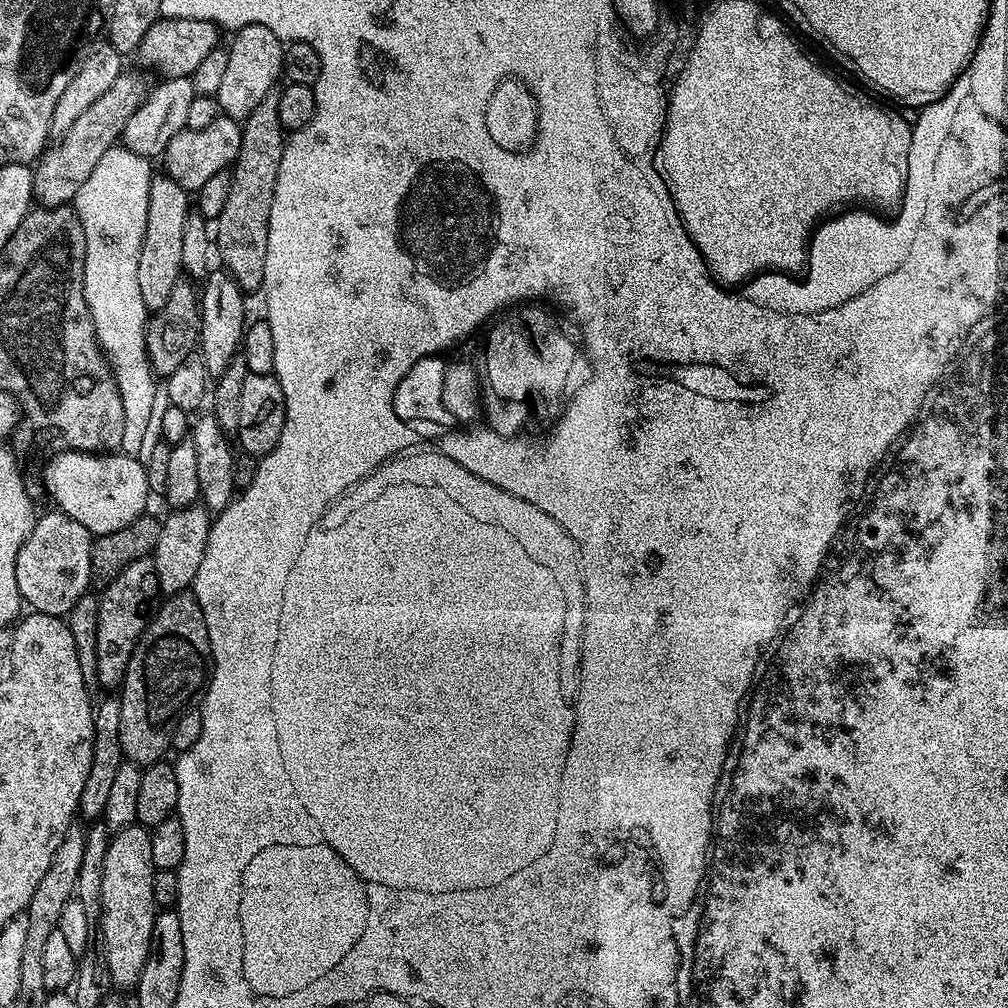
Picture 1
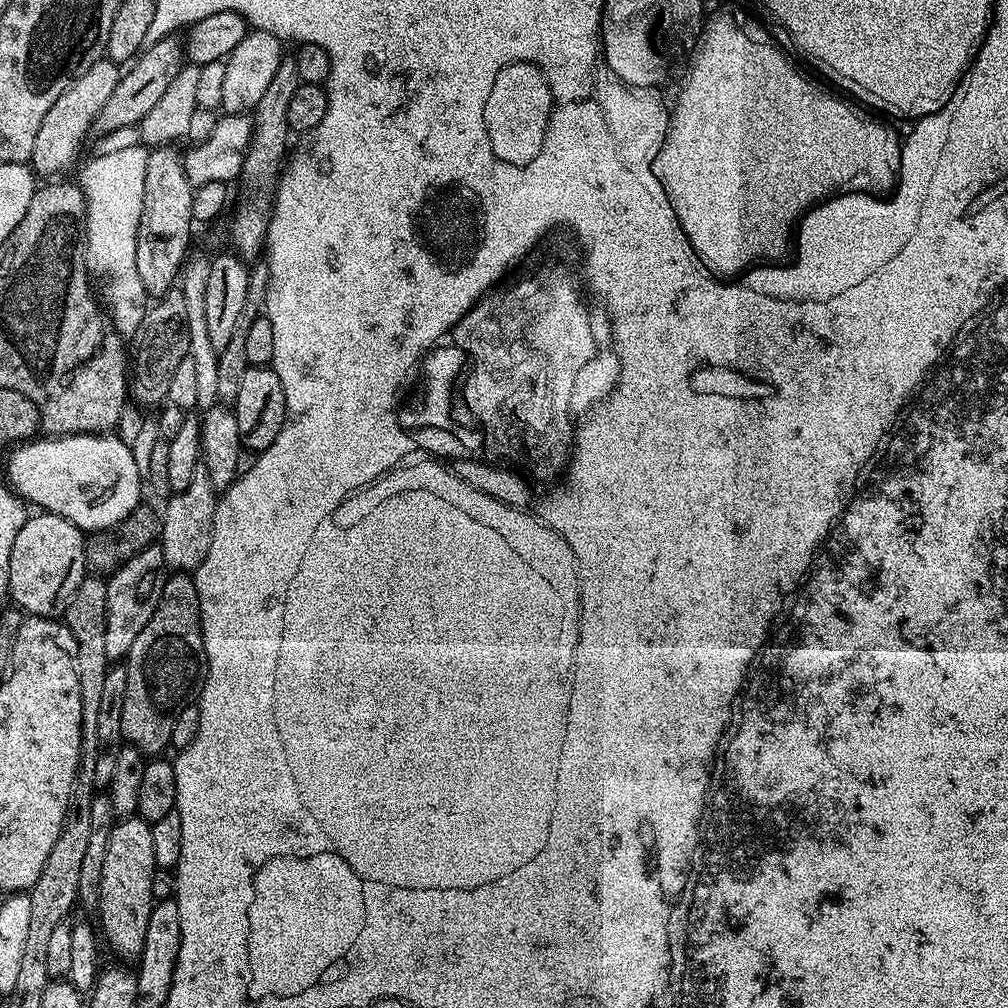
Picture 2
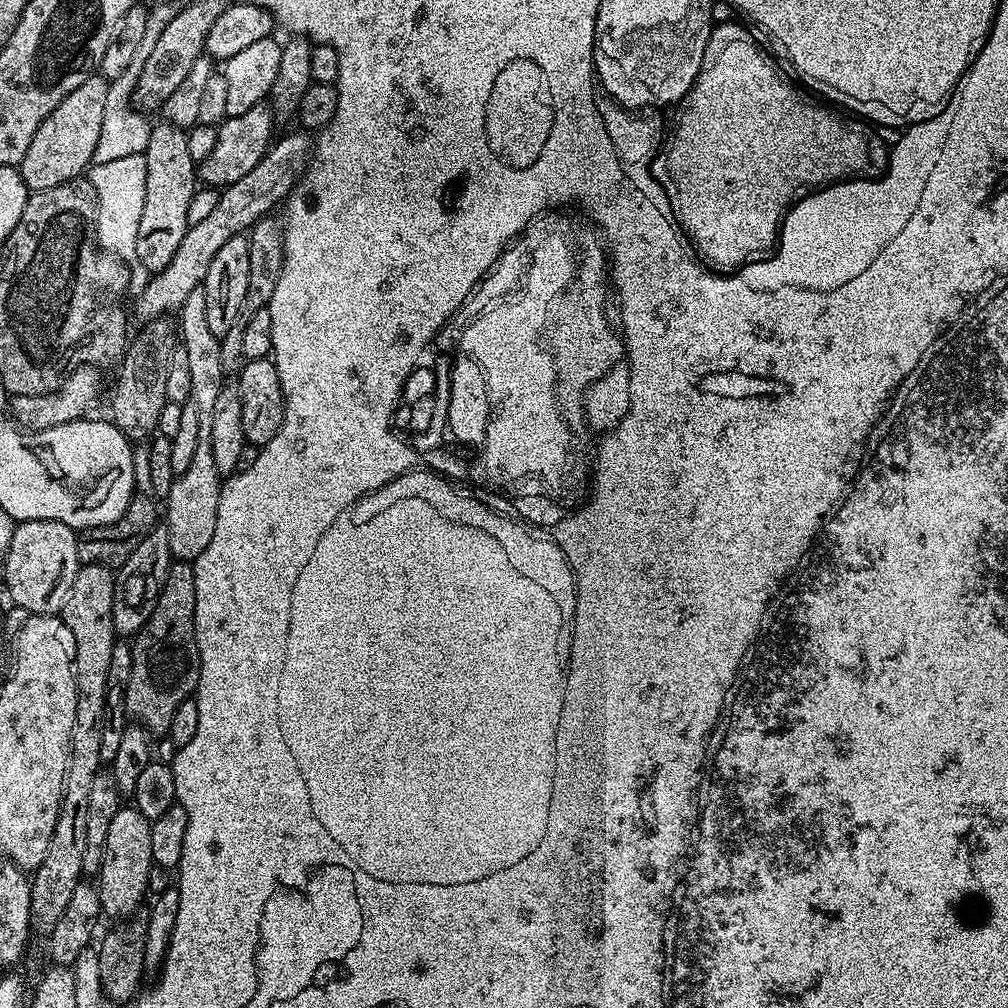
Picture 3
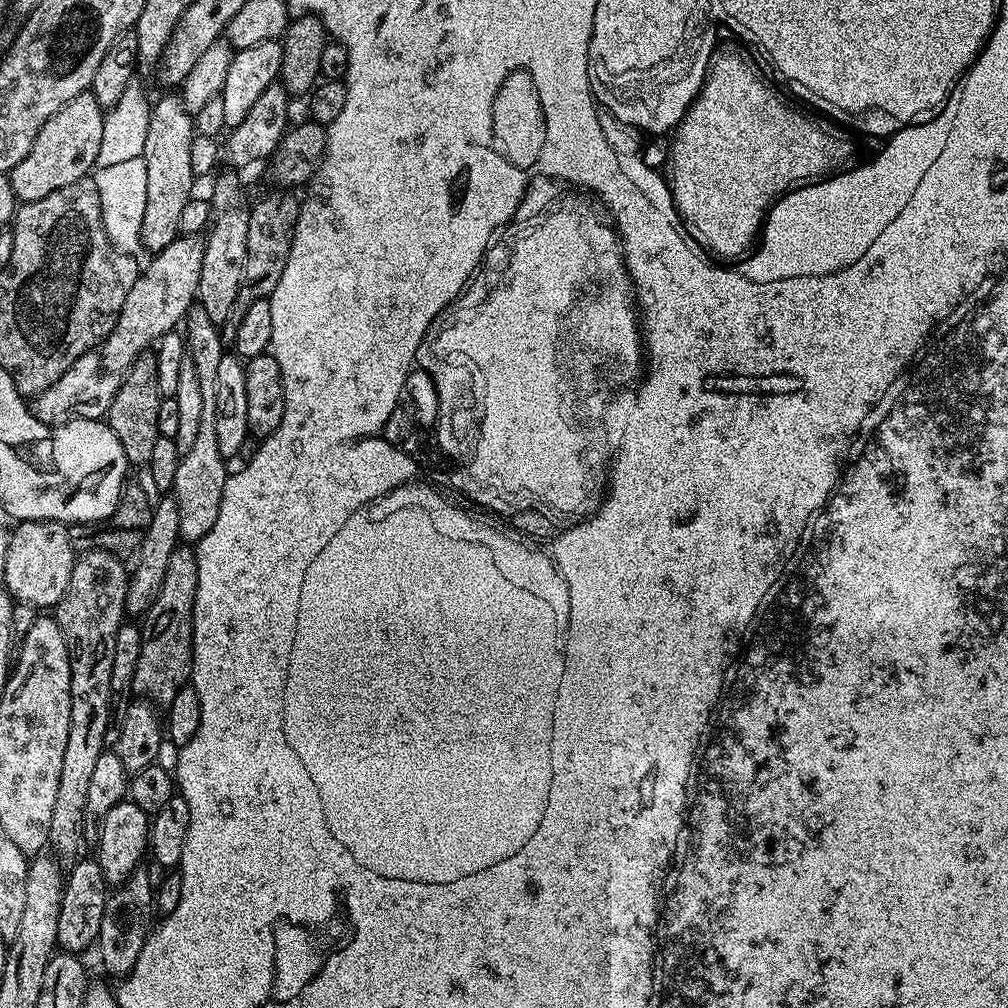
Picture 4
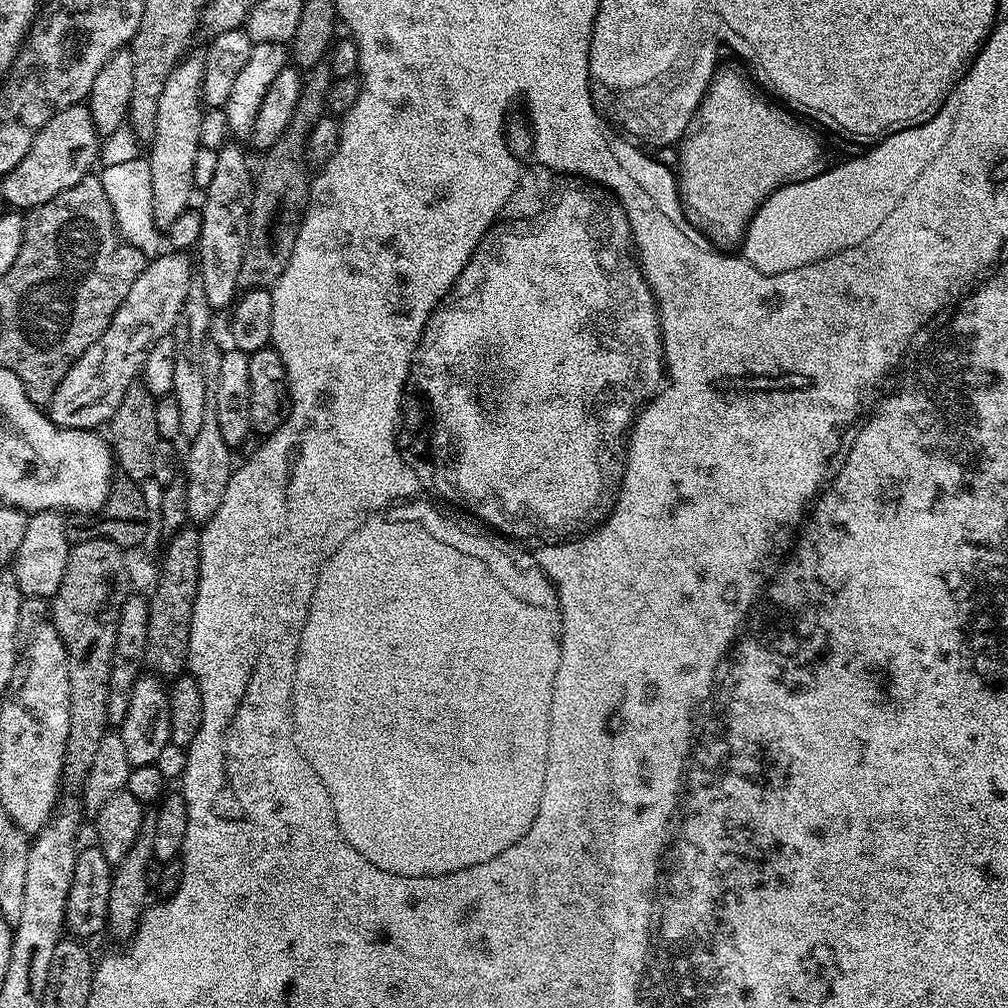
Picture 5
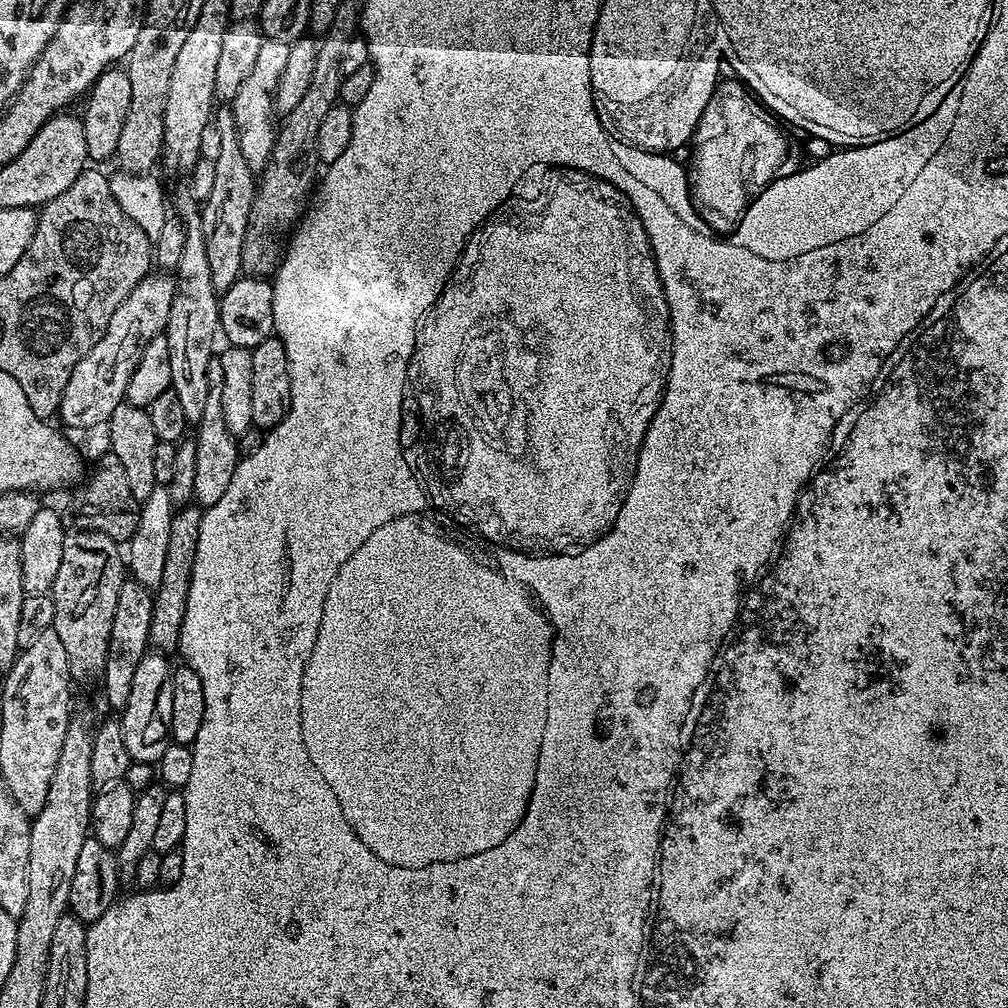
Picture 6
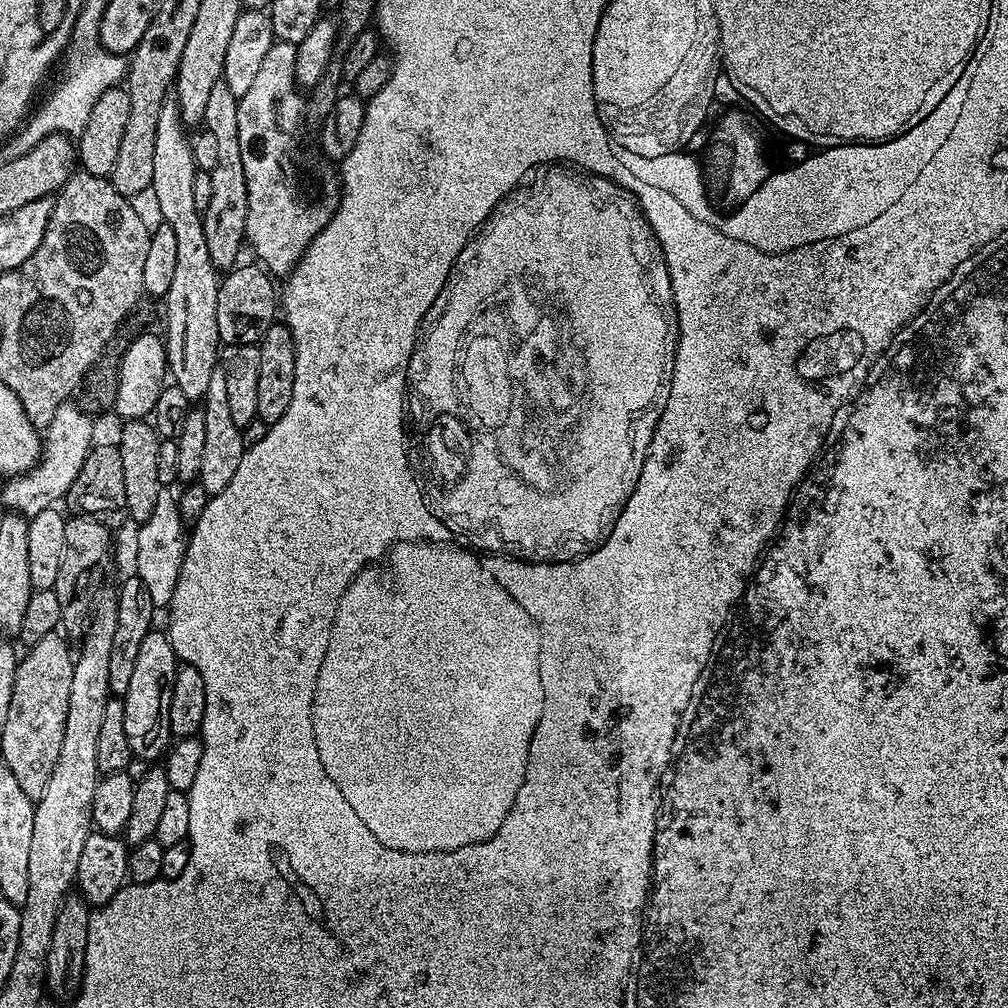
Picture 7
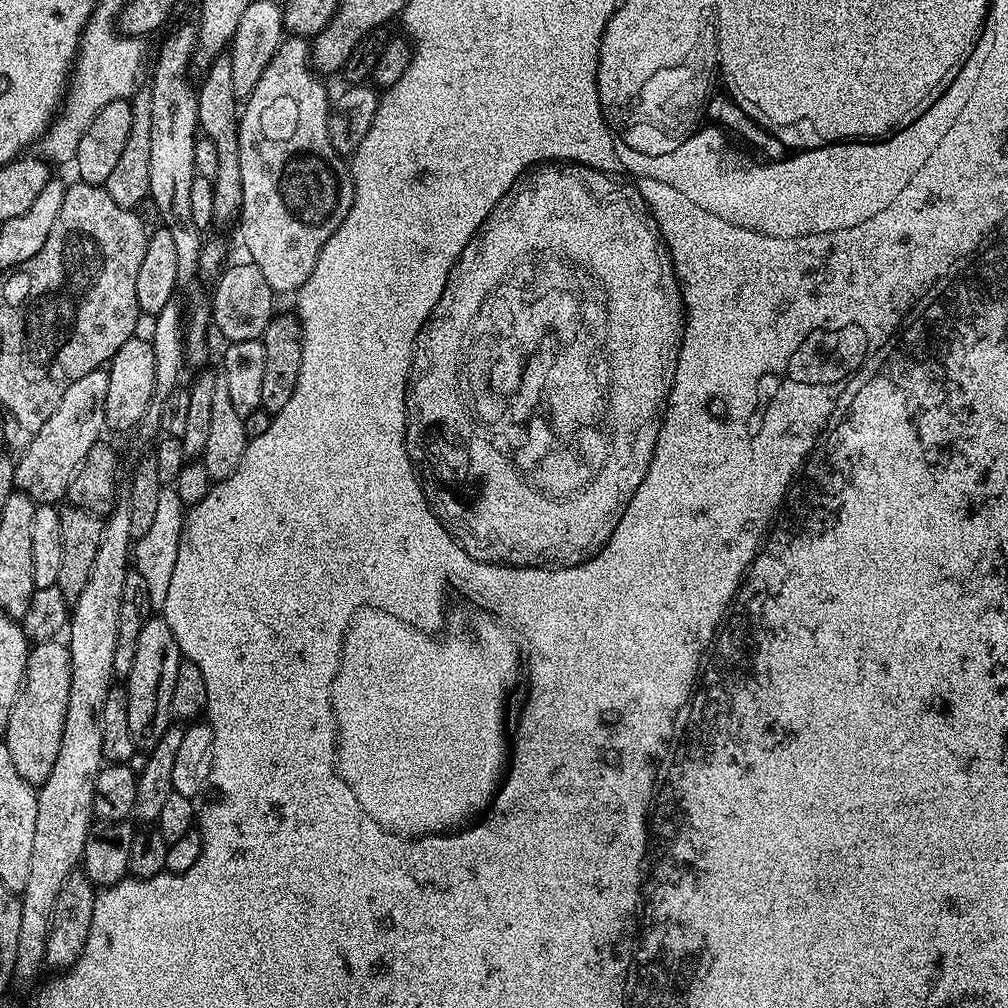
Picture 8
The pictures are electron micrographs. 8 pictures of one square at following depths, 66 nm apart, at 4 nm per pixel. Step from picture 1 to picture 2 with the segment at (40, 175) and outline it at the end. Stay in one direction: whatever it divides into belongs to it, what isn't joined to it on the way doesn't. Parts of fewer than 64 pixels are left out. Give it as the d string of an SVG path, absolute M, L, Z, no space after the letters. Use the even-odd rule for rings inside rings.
M165 34L160 42L152 43L149 48L143 49L135 63L121 75L118 86L114 86L114 94L110 94L110 99L106 101L106 106L102 106L94 125L95 131L105 134L118 130L120 127L139 125L140 120L146 118L146 114L150 114L150 110L154 110L154 106L158 106L162 94L166 94L170 82L174 82L174 78L178 78L185 63L185 45L181 41L179 44L171 34Z

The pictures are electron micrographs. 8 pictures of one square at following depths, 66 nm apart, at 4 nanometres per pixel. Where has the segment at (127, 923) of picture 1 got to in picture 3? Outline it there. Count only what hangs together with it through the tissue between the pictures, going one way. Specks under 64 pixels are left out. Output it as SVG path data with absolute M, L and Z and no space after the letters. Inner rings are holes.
M121 806L118 814L114 814L106 834L106 850L102 854L102 866L98 873L100 906L105 917L131 917L144 896L149 895L148 879L153 865L150 854L151 829L152 821L147 820L134 806Z

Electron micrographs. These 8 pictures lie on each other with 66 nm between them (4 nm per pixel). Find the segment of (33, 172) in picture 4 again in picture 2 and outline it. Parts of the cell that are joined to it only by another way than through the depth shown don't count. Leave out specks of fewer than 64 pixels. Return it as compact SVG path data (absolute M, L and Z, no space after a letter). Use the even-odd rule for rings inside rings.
M101 58L86 70L86 74L78 77L66 90L62 90L58 102L50 106L46 118L42 118L42 126L38 130L34 141L34 154L30 161L30 167L37 177L56 178L59 172L64 172L80 156L80 147L88 136L88 131L93 131L98 114L110 94L114 94L114 86L118 86L122 75L121 65L113 60Z

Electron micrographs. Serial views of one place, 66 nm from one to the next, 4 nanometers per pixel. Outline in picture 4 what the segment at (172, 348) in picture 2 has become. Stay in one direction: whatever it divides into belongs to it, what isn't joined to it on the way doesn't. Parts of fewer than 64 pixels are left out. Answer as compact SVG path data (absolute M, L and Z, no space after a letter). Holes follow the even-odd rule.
M142 354L128 368L106 417L106 423L114 430L118 442L122 442L122 450L129 465L147 465L150 454L154 451L154 442L158 442L161 436L158 430L158 406L161 399L155 355Z

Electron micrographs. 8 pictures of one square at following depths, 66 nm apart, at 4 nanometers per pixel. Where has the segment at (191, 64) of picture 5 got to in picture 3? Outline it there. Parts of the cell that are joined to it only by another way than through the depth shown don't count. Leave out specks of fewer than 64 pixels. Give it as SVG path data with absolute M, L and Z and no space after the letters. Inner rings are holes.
M159 123L151 125L149 144L143 152L146 160L146 190L136 243L136 264L148 274L161 272L170 266L170 258L174 258L182 238L186 238L188 233L190 225L186 210L198 187L198 164L190 156L187 131L176 124Z

